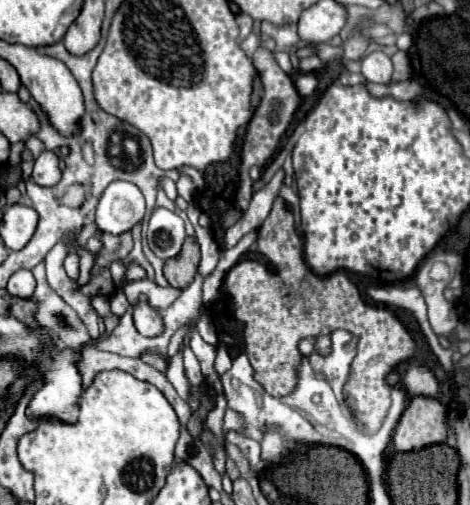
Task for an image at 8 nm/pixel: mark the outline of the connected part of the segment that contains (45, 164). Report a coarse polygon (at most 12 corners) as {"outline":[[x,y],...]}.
{"outline":[[43,150],[33,164],[33,182],[55,186],[61,178],[59,156]]}

